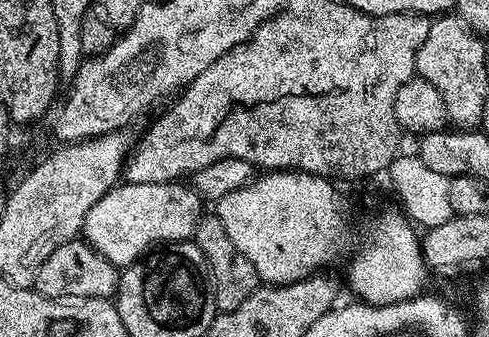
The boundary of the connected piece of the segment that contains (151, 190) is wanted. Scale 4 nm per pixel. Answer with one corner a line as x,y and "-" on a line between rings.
183,182
170,184
120,183
85,214
82,235
88,244
105,254
116,266
135,263
152,246
164,242
186,241
194,237
195,227
205,212
205,201
194,188

